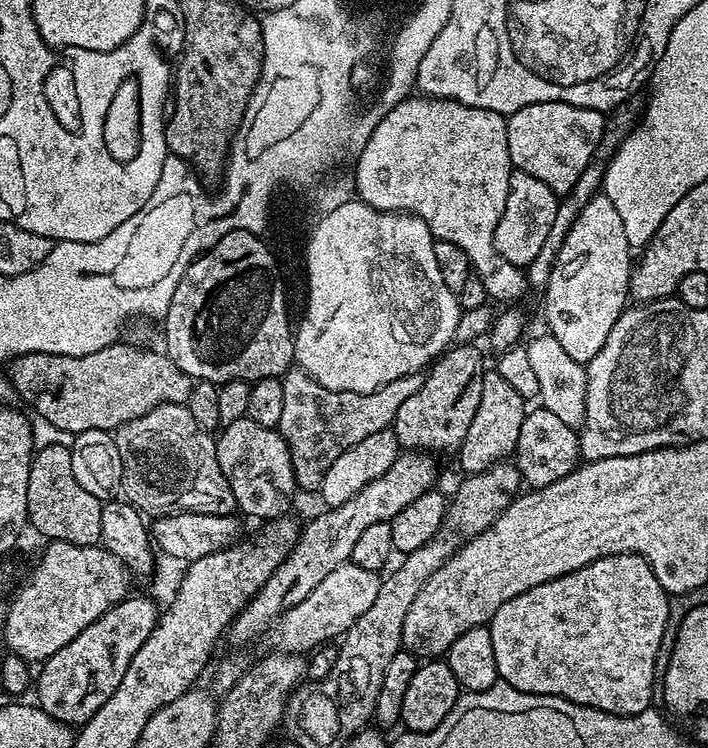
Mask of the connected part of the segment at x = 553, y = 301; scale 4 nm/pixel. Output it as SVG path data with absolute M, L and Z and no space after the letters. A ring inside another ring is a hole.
M603 194L590 198L590 202L582 206L578 218L574 218L566 240L562 242L562 250L558 250L556 255L554 270L550 270L550 282L542 290L547 331L580 364L587 365L594 358L594 354L602 350L606 338L610 338L610 330L614 330L614 322L618 322L629 303L634 267L633 252L634 249L626 242L626 230L622 226L618 210L614 210L614 202L610 202L610 198Z

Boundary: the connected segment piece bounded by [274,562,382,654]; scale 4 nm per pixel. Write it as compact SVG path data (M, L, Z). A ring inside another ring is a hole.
M351 562L338 566L338 570L330 570L298 606L286 610L276 621L274 633L281 653L308 654L327 645L337 638L343 637L344 633L374 606L374 598L378 598L380 589L381 573L362 570L362 566ZM336 636L336 639L334 639Z

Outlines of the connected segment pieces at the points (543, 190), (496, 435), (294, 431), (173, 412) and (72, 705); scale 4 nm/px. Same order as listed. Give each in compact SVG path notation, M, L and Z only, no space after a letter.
M512 171L510 190L506 194L506 210L502 210L502 218L498 218L498 230L494 230L494 246L498 254L502 254L506 262L527 269L550 235L550 226L554 226L559 205L557 193L552 192L546 182L534 178L534 174Z
M495 370L485 371L480 385L482 394L478 410L474 410L474 422L470 422L470 430L466 430L466 438L462 438L458 449L461 473L469 476L490 470L490 466L507 461L515 453L526 411L522 394L517 394Z
M299 366L289 368L281 380L285 401L277 424L278 431L290 450L297 487L313 493L319 489L326 471L340 454L362 442L367 435L391 427L399 407L418 392L424 376L421 373L404 375L374 392L327 390Z
M163 404L162 406L154 406L154 410L150 410L146 414L142 414L142 418L134 418L130 422L126 422L121 428L115 429L114 437L118 446L118 457L121 459L121 486L120 491L123 499L140 511L141 514L159 514L161 516L171 516L173 512L193 512L194 514L218 514L219 516L231 516L237 511L236 492L230 490L230 482L226 478L226 474L222 474L222 466L218 466L218 458L216 457L216 436L211 431L202 426L198 426L198 422L194 422L194 414L190 414L187 406L182 404Z
M129 595L102 614L78 638L66 642L50 659L43 661L44 668L34 680L35 699L38 707L50 718L69 726L79 726L99 710L102 702L118 690L130 658L142 650L142 642L150 638L158 619L158 607L144 596Z

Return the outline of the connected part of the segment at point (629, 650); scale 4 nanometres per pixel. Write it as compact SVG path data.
M635 552L598 558L586 566L582 566L582 570L574 570L570 574L559 576L550 582L542 582L542 586L534 586L534 590L526 590L526 594L518 594L514 598L510 598L510 602L498 606L498 614L494 614L494 618L487 625L490 630L490 638L494 638L494 662L498 662L500 680L526 694L557 696L563 700L569 700L594 710L609 712L615 716L633 716L649 711L653 707L651 687L654 681L654 662L661 659L660 647L664 644L664 631L668 628L668 603L670 603L670 597L662 590L658 578L654 578L654 570L650 570L647 562Z

